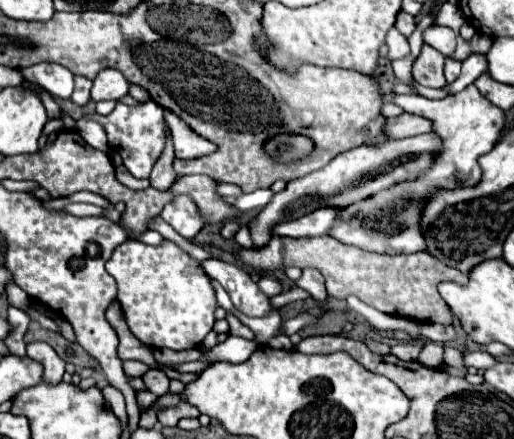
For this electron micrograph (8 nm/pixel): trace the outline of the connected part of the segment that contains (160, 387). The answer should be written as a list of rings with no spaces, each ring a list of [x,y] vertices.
[[[150,368],[144,376],[142,376],[142,380],[144,380],[144,384],[148,386],[148,390],[152,392],[152,394],[156,394],[156,396],[164,396],[166,392],[168,392],[168,376],[166,376],[166,372],[162,372],[162,370],[156,370],[156,368]]]

